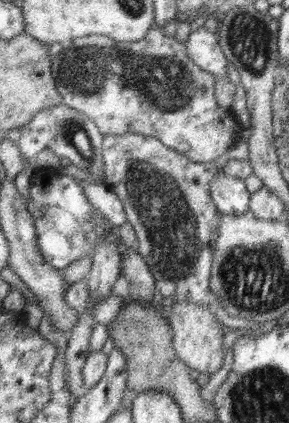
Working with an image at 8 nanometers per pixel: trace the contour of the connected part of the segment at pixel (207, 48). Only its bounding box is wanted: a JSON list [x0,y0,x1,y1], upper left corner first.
[186,24,227,78]

